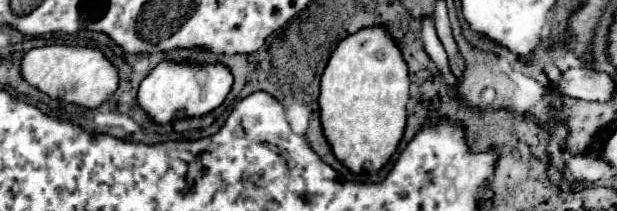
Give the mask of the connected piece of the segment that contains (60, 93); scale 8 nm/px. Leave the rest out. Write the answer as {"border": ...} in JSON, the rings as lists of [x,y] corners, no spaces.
{"border":[[[48,45],[28,51],[20,63],[22,79],[46,93],[50,99],[76,103],[86,109],[98,109],[118,87],[116,67],[98,51],[90,47],[62,47]]]}

